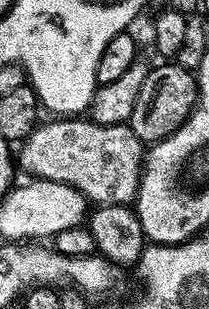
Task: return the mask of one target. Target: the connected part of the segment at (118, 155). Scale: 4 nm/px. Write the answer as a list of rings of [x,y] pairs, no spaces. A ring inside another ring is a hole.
[[[59,117],[54,121],[56,123],[44,122],[36,126],[22,144],[23,167],[28,171],[26,174],[62,183],[68,189],[76,187],[77,190],[84,191],[89,198],[96,199],[96,204],[99,205],[110,202],[130,204],[139,193],[139,177],[145,162],[145,145],[135,136],[133,129],[127,123],[101,125],[92,123],[85,117]]]

